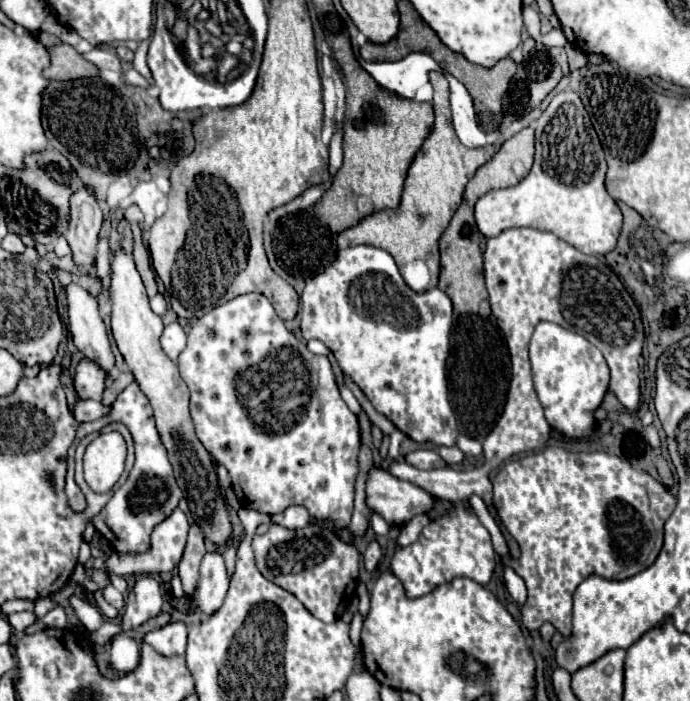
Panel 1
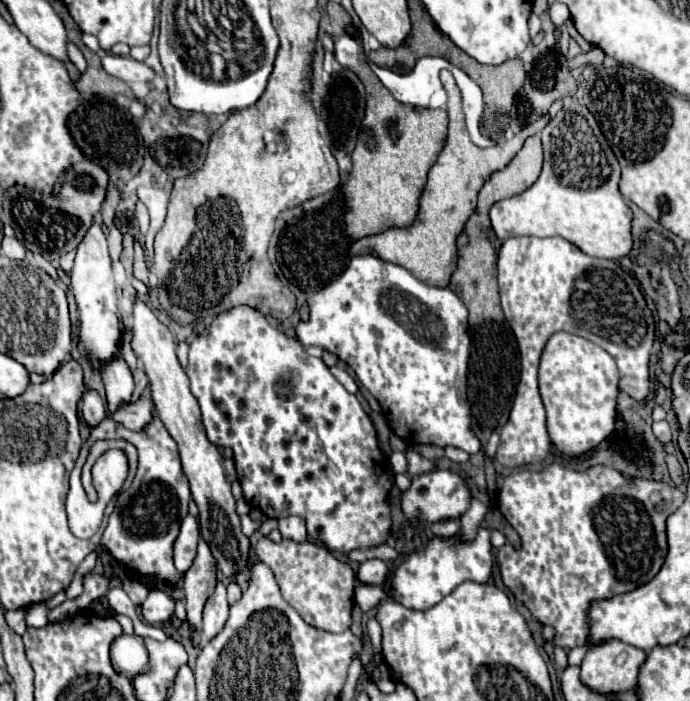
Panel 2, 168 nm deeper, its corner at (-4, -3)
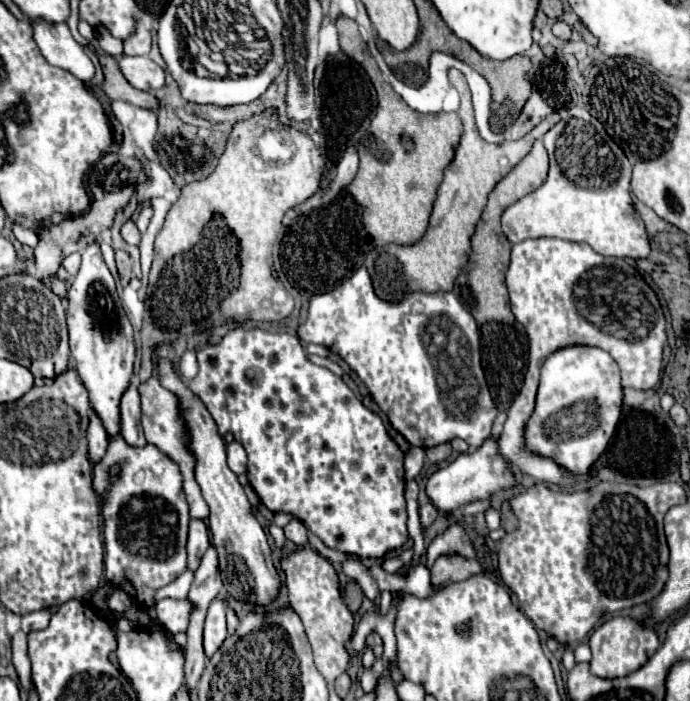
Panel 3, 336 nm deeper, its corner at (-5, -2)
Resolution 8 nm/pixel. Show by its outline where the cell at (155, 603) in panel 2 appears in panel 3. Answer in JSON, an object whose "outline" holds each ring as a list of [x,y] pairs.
{"outline":[[[164,598],[156,602],[156,616],[158,622],[172,634],[184,632],[188,628],[188,616],[192,610],[192,604],[188,600],[174,600],[174,598]]]}

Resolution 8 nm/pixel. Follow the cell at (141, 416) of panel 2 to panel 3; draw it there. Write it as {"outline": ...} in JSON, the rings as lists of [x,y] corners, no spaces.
{"outline":[[[150,376],[148,382],[140,384],[140,398],[142,398],[142,428],[144,428],[144,434],[146,434],[146,440],[150,444],[158,446],[174,462],[178,462],[178,466],[182,470],[182,476],[184,476],[184,492],[186,492],[188,504],[190,504],[190,516],[204,520],[208,516],[208,510],[206,510],[206,502],[200,494],[200,486],[194,480],[194,458],[190,456],[190,452],[184,446],[188,438],[184,434],[184,426],[182,426],[182,420],[180,420],[178,398],[172,392],[168,392],[166,388],[160,386],[158,376]]]}

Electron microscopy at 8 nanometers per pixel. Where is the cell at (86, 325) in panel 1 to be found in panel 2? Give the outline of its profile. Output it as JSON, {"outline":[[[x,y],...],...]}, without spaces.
{"outline":[[[111,359],[109,363],[105,363],[105,367],[101,367],[101,379],[107,389],[107,403],[111,413],[115,413],[121,405],[131,401],[135,383],[123,359]]]}

